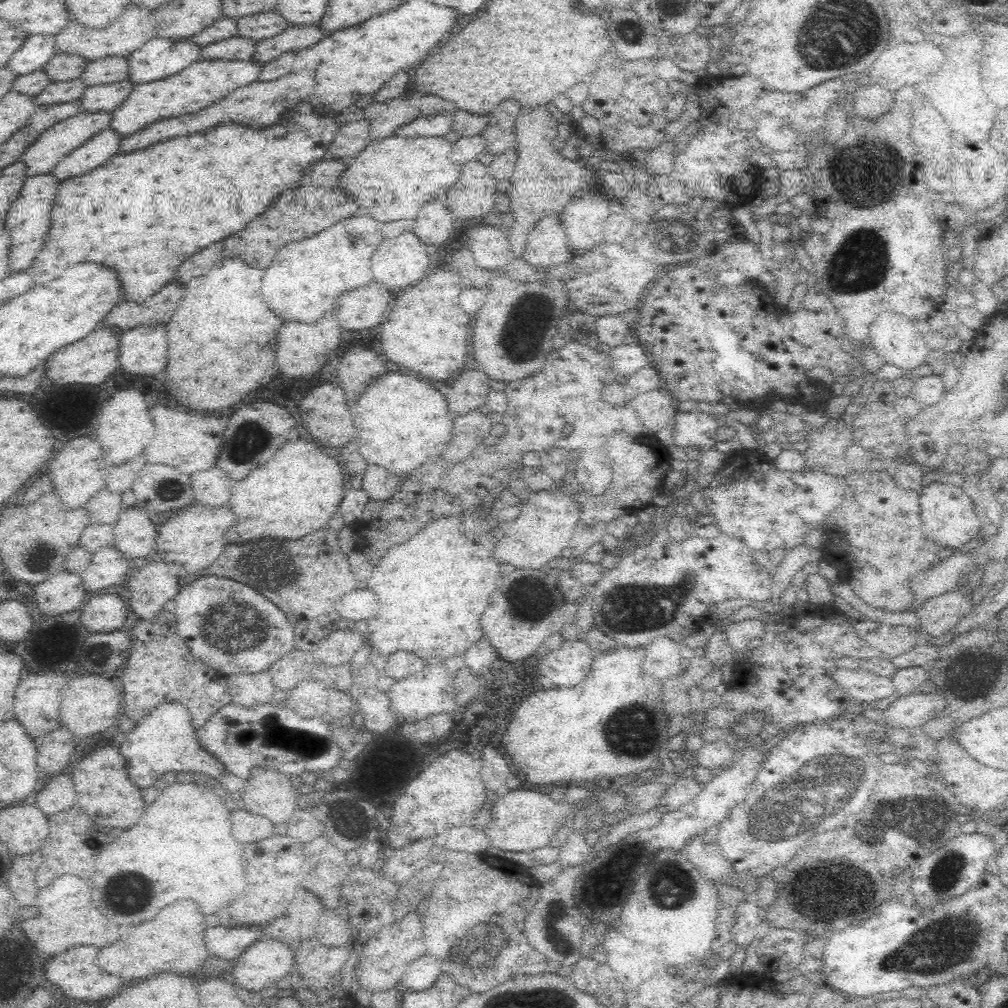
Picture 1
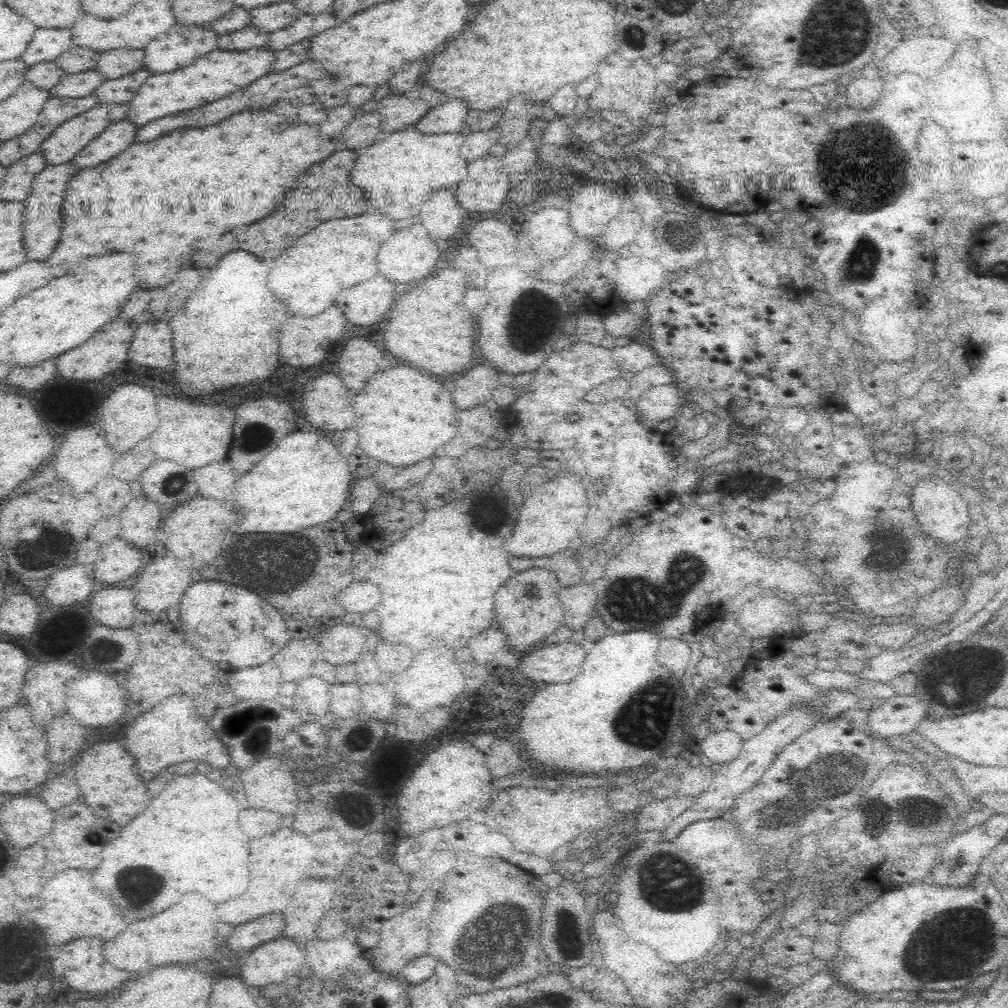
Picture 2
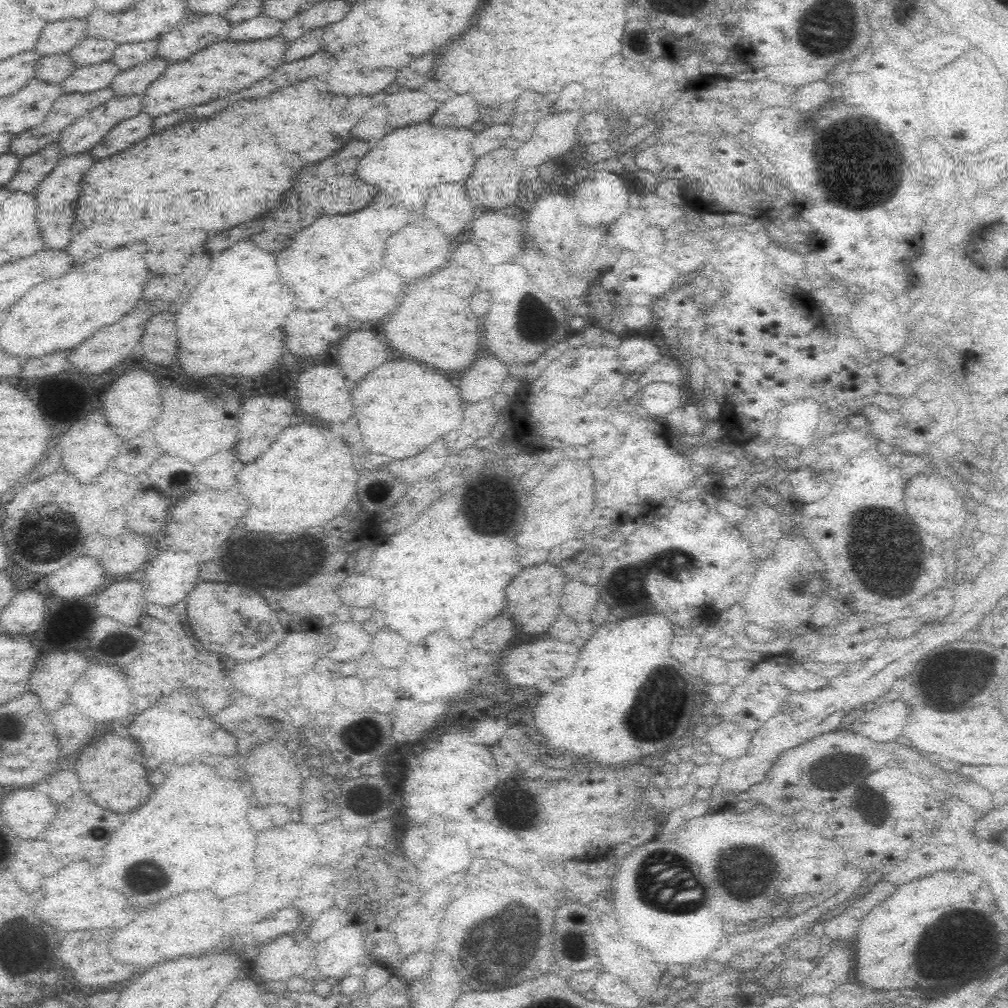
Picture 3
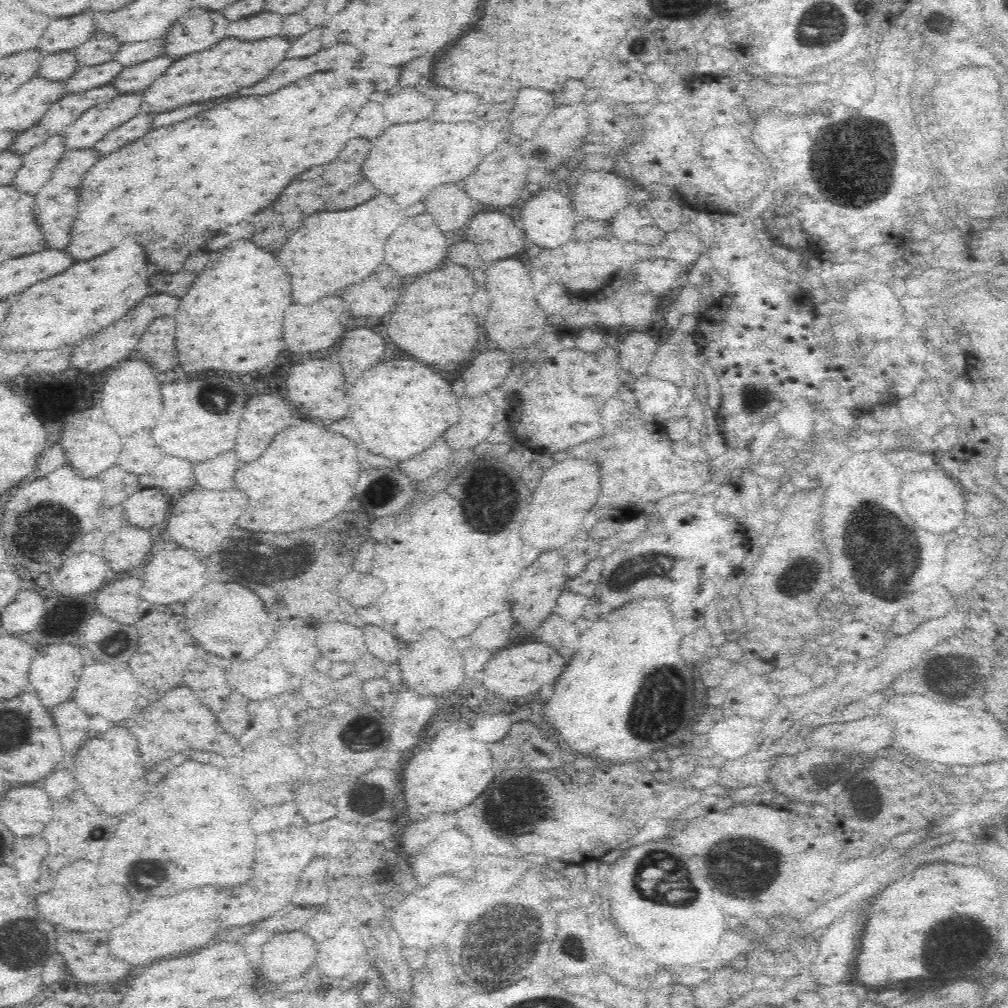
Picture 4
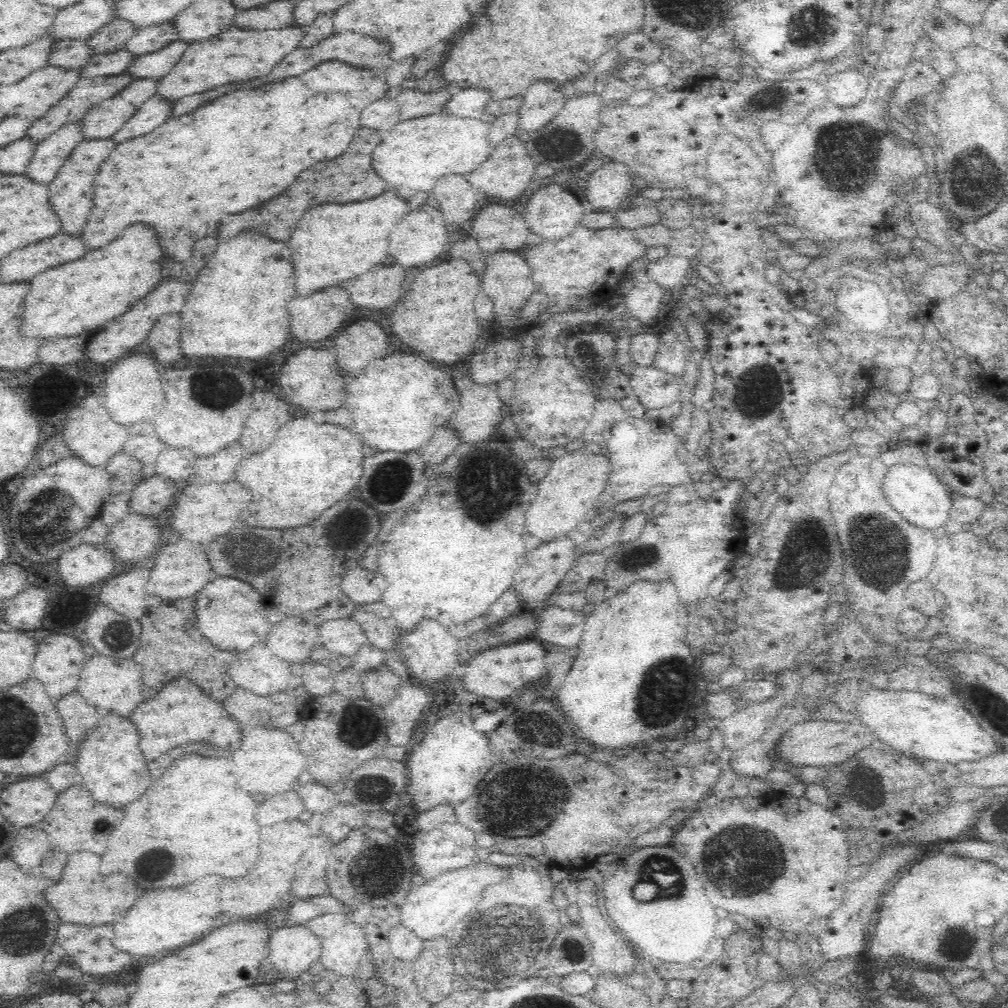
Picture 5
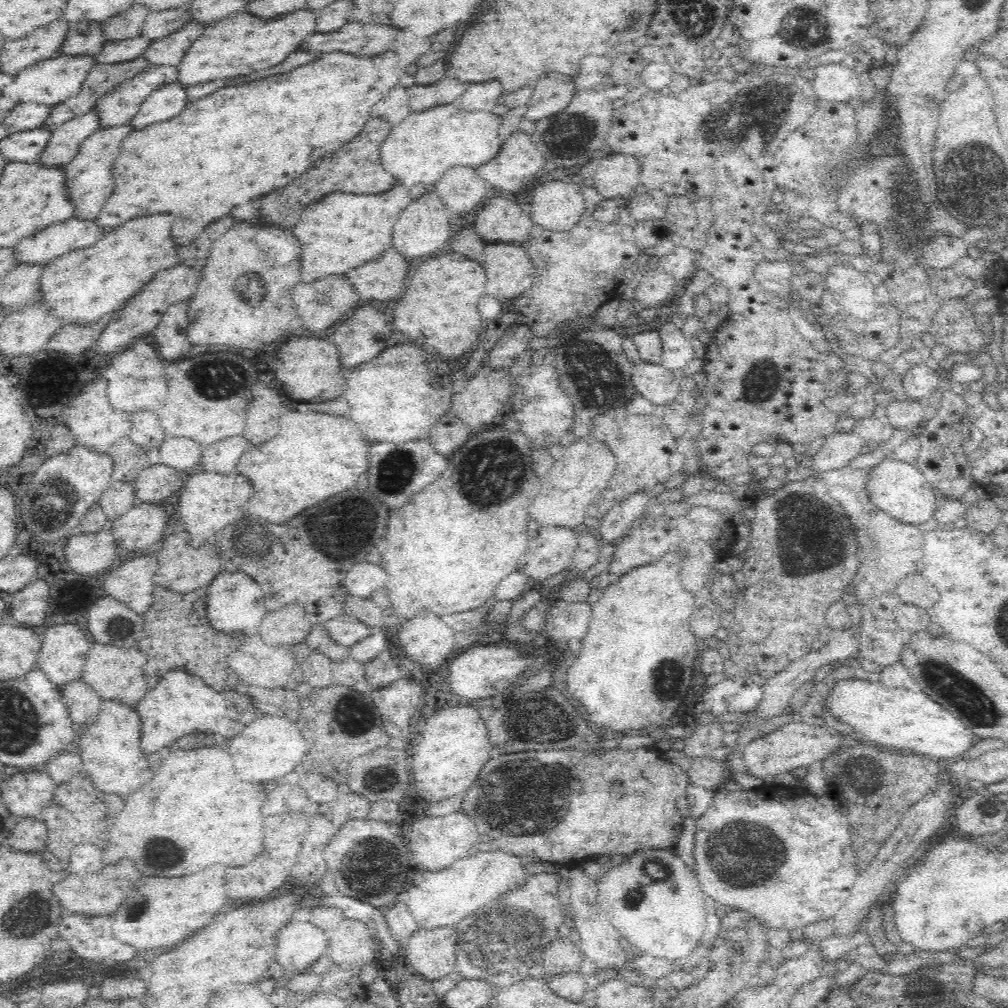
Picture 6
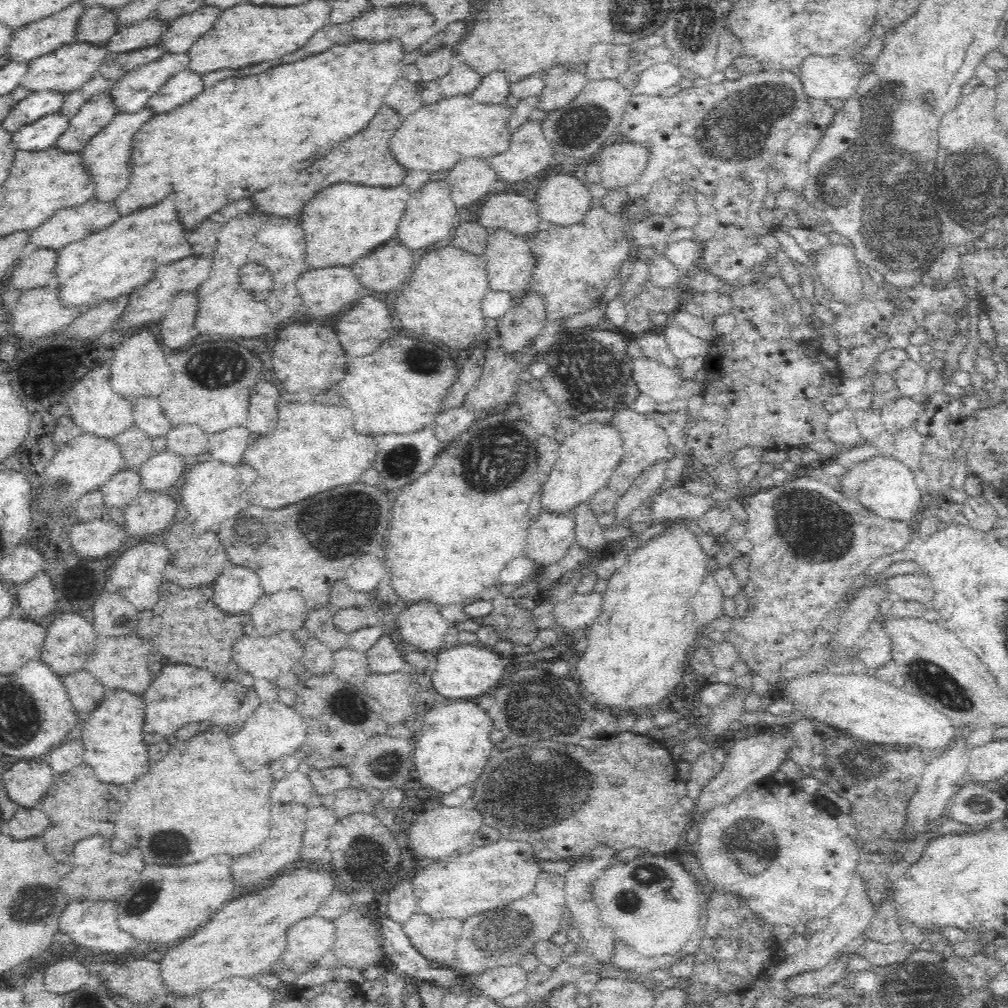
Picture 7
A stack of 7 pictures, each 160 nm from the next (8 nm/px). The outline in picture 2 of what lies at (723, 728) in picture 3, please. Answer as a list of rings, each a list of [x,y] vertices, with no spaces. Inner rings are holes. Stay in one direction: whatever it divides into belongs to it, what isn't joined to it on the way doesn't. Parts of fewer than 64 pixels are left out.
[[[725,729],[721,732],[710,732],[708,738],[702,738],[700,748],[712,762],[722,762],[723,765],[738,758],[743,742],[736,732]]]

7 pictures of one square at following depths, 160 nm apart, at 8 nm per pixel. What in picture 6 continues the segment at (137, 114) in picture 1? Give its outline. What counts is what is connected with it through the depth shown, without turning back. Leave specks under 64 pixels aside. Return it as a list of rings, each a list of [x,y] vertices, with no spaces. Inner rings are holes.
[[[306,8],[266,21],[256,19],[249,12],[238,12],[203,30],[202,36],[192,43],[175,66],[176,81],[188,90],[212,80],[224,81],[264,71],[291,55],[303,43],[303,39],[315,33],[315,25],[316,15]]]

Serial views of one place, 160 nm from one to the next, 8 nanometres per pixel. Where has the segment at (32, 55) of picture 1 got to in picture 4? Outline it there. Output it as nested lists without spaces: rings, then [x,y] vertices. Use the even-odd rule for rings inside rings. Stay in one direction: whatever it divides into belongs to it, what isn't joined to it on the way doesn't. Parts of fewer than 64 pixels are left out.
[[[74,16],[66,20],[52,20],[44,36],[40,38],[38,50],[52,52],[70,51],[92,36],[92,16]]]

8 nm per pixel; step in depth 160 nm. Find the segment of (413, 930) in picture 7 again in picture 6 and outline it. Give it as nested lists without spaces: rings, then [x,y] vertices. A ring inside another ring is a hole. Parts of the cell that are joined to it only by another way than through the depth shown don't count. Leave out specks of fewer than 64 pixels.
[[[446,927],[437,930],[420,929],[419,932],[416,932],[416,938],[411,938],[404,959],[422,979],[432,983],[455,971],[456,934],[454,932],[456,932],[454,928]]]

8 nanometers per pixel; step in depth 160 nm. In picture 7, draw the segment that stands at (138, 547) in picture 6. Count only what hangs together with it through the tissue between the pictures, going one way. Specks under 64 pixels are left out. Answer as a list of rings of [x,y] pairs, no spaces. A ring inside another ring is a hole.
[[[141,490],[123,511],[125,531],[136,539],[159,534],[175,521],[176,506],[171,496]]]

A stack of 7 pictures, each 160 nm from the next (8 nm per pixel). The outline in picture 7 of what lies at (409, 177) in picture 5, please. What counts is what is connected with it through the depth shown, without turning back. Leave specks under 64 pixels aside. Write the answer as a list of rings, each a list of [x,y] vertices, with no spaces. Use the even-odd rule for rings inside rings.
[[[470,95],[444,98],[407,116],[395,130],[388,149],[406,172],[424,170],[428,174],[450,170],[460,159],[492,158],[509,149],[512,132],[507,122],[512,112],[503,104],[476,103]]]

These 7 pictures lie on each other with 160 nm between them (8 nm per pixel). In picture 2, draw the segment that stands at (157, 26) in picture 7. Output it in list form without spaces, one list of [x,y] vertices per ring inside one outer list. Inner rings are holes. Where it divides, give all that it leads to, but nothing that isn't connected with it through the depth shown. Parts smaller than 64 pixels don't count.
[[[96,68],[78,73],[65,73],[60,82],[50,90],[50,94],[58,98],[84,98],[93,94],[104,80]]]

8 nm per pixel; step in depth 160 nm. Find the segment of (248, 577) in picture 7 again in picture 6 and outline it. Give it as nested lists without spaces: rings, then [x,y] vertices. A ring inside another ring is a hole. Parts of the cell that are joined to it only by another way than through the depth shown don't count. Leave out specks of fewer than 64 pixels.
[[[236,571],[236,574],[218,574],[212,584],[208,586],[206,594],[205,606],[206,614],[208,614],[208,622],[216,632],[222,634],[244,634],[248,636],[250,632],[258,632],[258,628],[262,626],[264,614],[266,614],[266,606],[264,606],[264,592],[260,590],[260,586],[248,578],[248,574]]]

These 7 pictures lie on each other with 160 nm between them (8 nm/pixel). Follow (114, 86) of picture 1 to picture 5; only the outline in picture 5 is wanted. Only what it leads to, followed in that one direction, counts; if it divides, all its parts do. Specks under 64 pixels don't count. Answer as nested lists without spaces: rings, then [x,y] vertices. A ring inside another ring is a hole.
[[[180,39],[175,40],[158,52],[135,57],[125,72],[134,79],[150,78],[159,81],[182,58],[187,48],[188,44]]]

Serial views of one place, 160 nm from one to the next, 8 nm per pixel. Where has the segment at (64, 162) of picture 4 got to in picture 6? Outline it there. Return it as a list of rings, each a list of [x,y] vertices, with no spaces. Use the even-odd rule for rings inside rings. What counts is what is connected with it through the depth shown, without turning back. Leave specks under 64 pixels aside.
[[[129,124],[112,128],[99,128],[80,144],[74,158],[63,167],[63,184],[65,196],[73,206],[73,217],[78,220],[94,220],[104,206],[104,200],[112,194],[112,180],[110,180],[110,166],[120,150],[122,141],[132,132]]]

